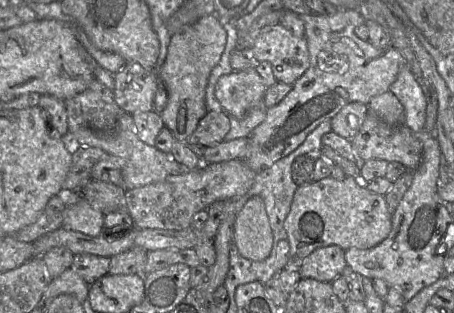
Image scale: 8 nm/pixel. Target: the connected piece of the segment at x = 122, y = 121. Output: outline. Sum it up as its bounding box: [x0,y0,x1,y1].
[66,112,191,190]

